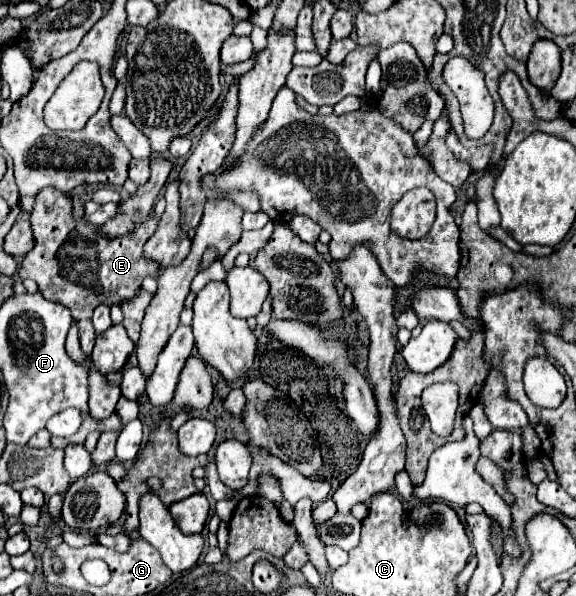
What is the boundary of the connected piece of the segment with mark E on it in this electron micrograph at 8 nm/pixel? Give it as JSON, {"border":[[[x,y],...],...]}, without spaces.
{"border":[[[46,188],[36,196],[30,222],[36,244],[24,256],[22,270],[18,274],[20,278],[36,280],[42,296],[66,306],[74,320],[92,318],[98,304],[120,306],[122,302],[132,300],[138,294],[142,280],[146,276],[158,276],[160,272],[158,262],[144,256],[144,244],[158,228],[158,220],[154,216],[144,220],[142,228],[138,228],[134,236],[102,240],[90,222],[72,218],[72,200],[68,194],[56,188]]]}

